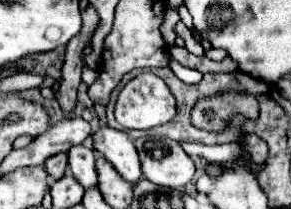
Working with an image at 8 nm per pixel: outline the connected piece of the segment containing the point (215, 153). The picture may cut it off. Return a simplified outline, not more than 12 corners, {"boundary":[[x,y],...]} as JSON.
{"boundary":[[180,142],[188,155],[222,165],[241,152],[237,142],[212,146]]}

